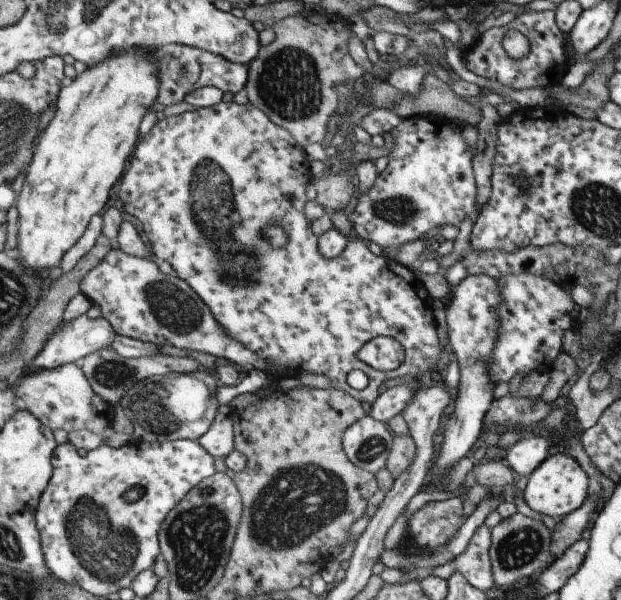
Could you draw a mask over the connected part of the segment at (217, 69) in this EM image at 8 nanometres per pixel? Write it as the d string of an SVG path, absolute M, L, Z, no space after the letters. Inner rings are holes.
M168 44L155 51L161 60L161 90L159 103L163 106L179 104L187 95L203 87L220 88L221 92L237 94L246 88L249 78L249 64L239 64L227 60L217 53L185 44Z

